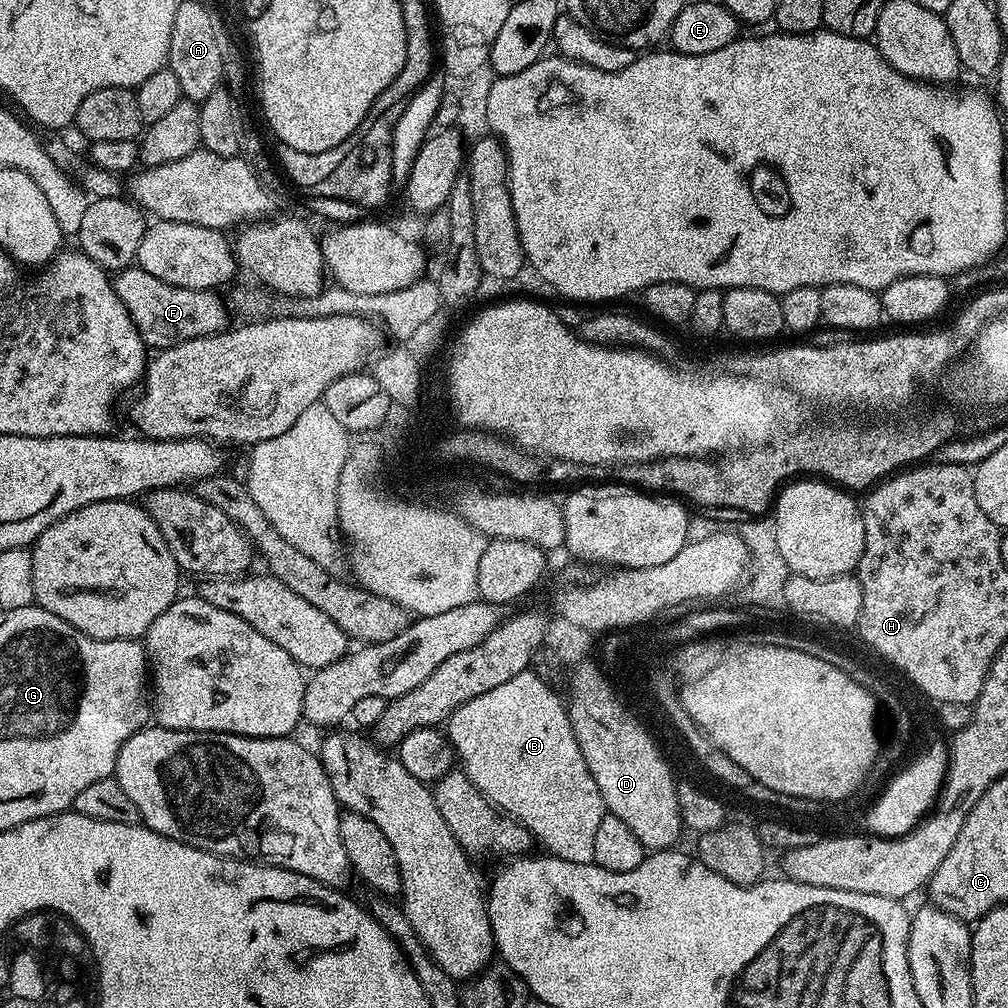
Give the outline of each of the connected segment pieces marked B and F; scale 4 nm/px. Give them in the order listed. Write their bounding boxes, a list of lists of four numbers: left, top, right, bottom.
[[446,670,606,864],[115,266,229,350]]

